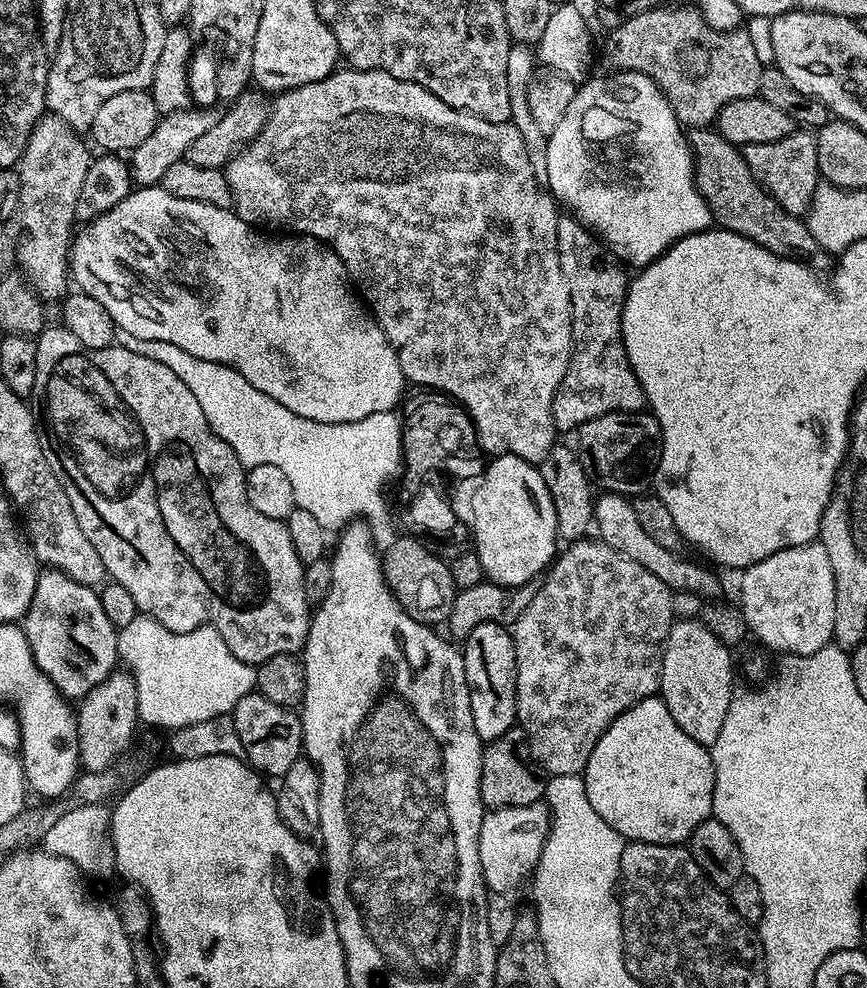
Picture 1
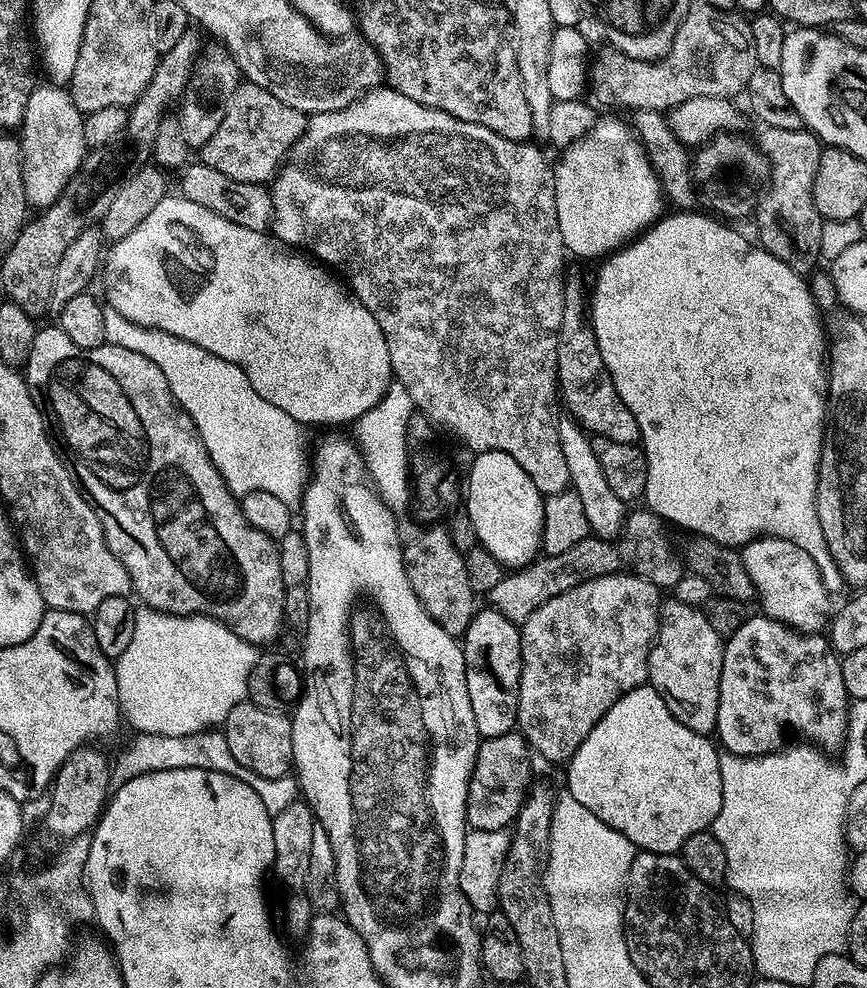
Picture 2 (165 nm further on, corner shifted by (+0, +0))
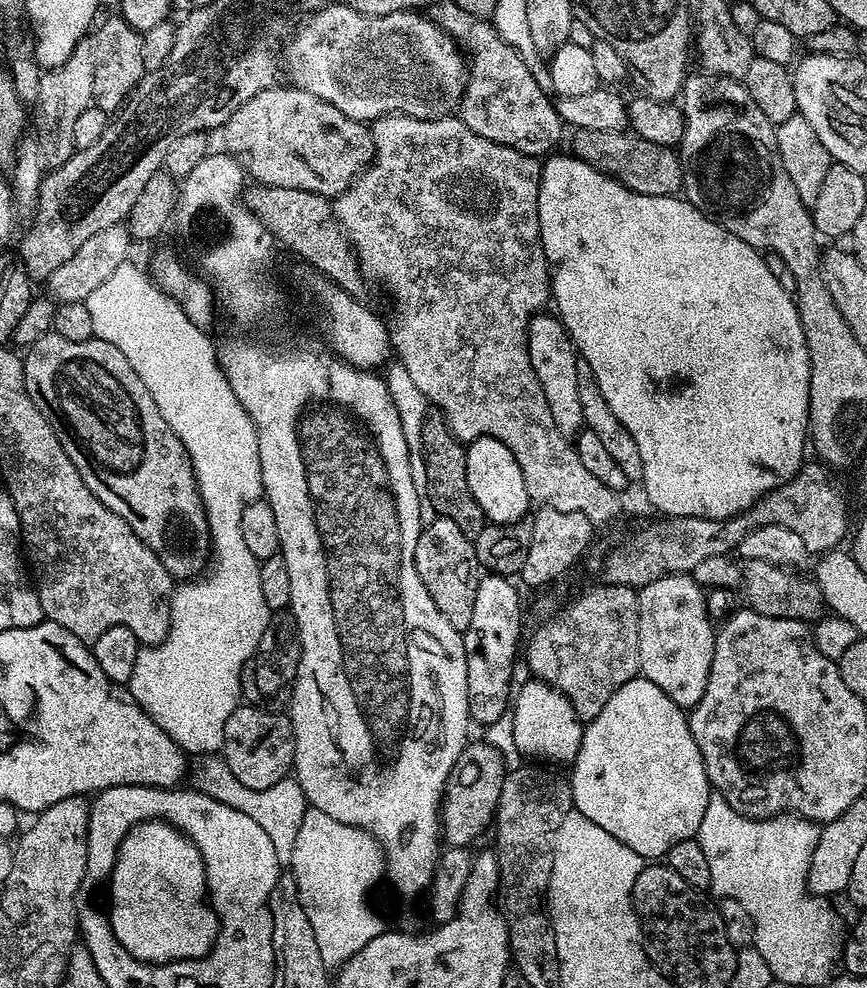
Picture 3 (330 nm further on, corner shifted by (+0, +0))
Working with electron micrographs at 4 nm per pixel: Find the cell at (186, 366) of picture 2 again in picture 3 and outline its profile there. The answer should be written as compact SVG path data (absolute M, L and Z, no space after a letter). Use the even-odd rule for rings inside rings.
M133 262L118 266L106 282L90 294L86 301L90 318L94 318L94 337L110 342L126 354L126 362L134 366L138 378L146 382L146 390L158 402L158 410L166 418L168 427L178 434L184 443L188 457L192 460L192 469L196 472L196 484L200 487L200 496L204 500L204 513L208 519L210 542L218 542L218 530L224 524L232 526L232 538L240 548L246 548L242 542L242 509L240 500L244 500L244 448L252 448L252 431L256 424L248 415L243 402L237 398L230 386L227 375L216 359L217 345L207 335L205 329L198 327L182 310L182 306L173 296L167 296L159 284Z

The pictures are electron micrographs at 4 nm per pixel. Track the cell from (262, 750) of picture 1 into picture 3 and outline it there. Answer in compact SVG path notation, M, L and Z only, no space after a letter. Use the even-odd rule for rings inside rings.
M237 707L224 723L222 758L228 768L242 782L242 786L260 792L277 784L289 775L296 756L296 742L292 734L292 721L287 715L267 712L264 708Z

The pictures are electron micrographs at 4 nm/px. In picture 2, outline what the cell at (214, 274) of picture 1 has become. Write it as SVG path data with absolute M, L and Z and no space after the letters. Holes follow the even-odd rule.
M168 194L164 197L162 202L158 203L158 206L155 206L154 210L150 211L150 214L146 215L146 218L144 218L142 222L139 222L134 230L130 231L130 234L116 243L113 243L111 248L112 254L109 258L107 255L106 258L106 272L108 268L108 294L110 296L109 303L111 307L118 310L118 314L130 318L130 322L141 324L144 328L157 328L168 334L174 334L186 342L194 342L194 346L202 346L202 350L210 350L210 354L218 354L218 358L226 358L226 362L234 362L234 366L238 366L242 370L242 374L246 374L246 378L250 378L250 386L254 386L254 390L258 390L258 394L262 394L262 398L266 398L266 402L270 402L274 406L278 406L278 410L290 414L290 418L294 418L297 424L301 426L307 426L307 424L348 423L348 425L351 425L353 422L359 420L362 414L369 412L369 410L384 397L389 384L393 383L394 377L392 367L390 366L390 350L386 346L386 338L382 334L378 322L374 322L374 314L370 314L370 310L366 310L366 306L362 306L362 302L356 299L351 291L349 291L325 265L317 262L311 255L293 248L292 245L283 244L282 241L276 239L275 235L269 234L268 232L259 232L258 230L246 230L246 226L238 226L238 222L226 222L226 218L214 214L214 210L206 210L206 206L198 206L198 202L190 202L179 194Z

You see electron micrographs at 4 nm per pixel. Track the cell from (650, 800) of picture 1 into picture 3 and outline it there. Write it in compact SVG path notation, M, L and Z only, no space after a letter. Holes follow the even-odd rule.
M633 678L616 690L589 724L592 725L583 729L580 750L571 765L575 811L602 826L602 830L630 846L641 858L664 858L675 843L693 839L702 814L710 807L710 785L698 742L688 729L688 716L682 709L654 682Z

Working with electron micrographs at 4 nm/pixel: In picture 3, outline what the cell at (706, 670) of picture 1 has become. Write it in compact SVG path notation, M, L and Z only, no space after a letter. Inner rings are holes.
M669 574L659 576L654 582L643 585L638 592L638 642L640 655L638 668L643 679L654 682L682 710L695 708L708 685L712 669L712 655L716 649L716 632L708 621L708 608L704 605L705 589L691 575Z

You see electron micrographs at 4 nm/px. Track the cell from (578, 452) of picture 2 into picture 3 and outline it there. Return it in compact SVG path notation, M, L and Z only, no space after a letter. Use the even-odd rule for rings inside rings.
M537 314L528 324L528 353L530 366L534 366L534 374L542 386L542 394L546 394L546 406L550 406L550 414L554 418L554 426L565 438L572 438L585 427L584 411L580 401L580 379L578 378L578 353L563 324L555 315Z

